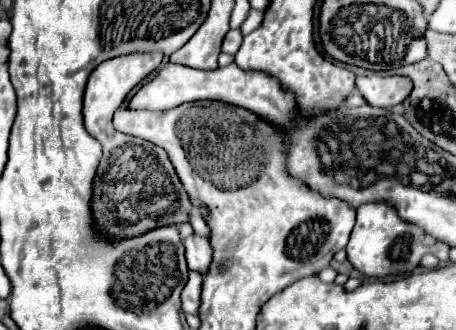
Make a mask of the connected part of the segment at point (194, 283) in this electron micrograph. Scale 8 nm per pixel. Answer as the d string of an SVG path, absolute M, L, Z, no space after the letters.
M190 272L188 284L182 290L182 310L186 314L198 314L200 292L202 292L202 276L198 272Z

